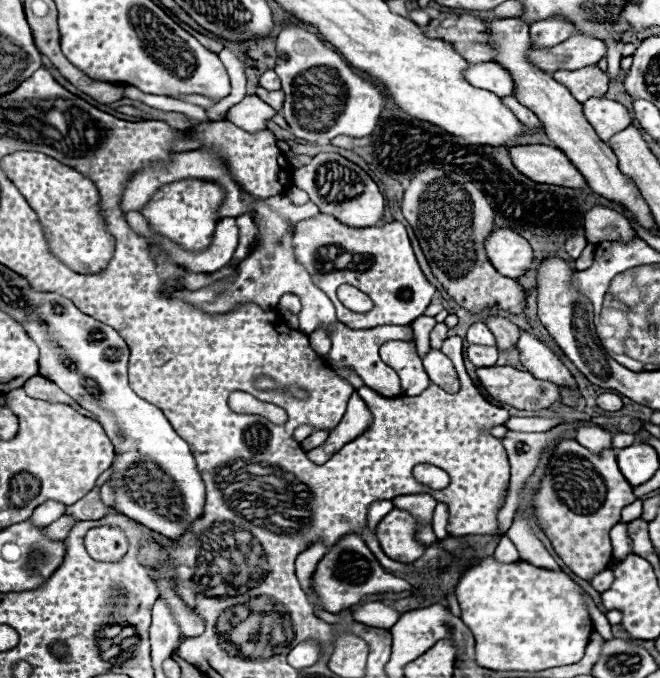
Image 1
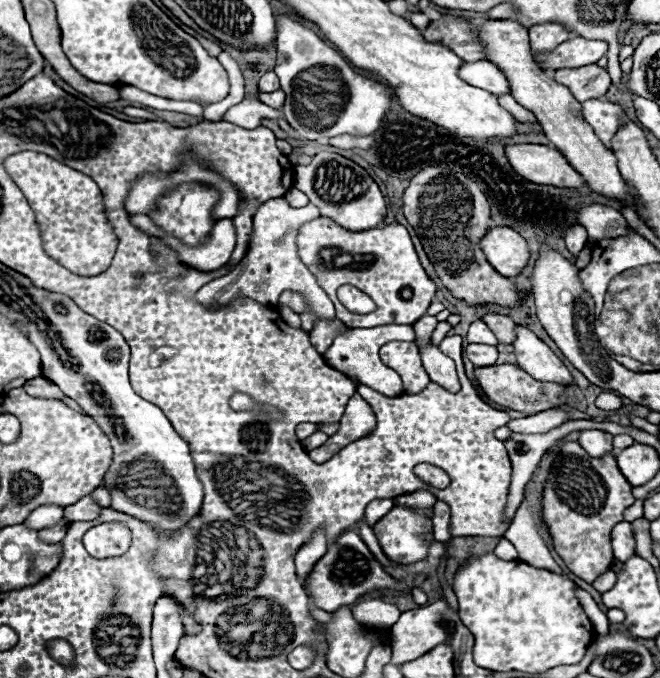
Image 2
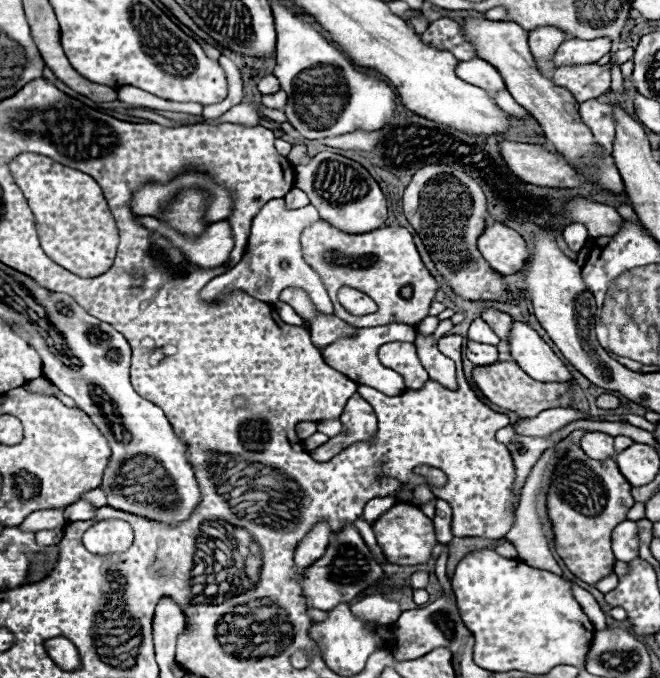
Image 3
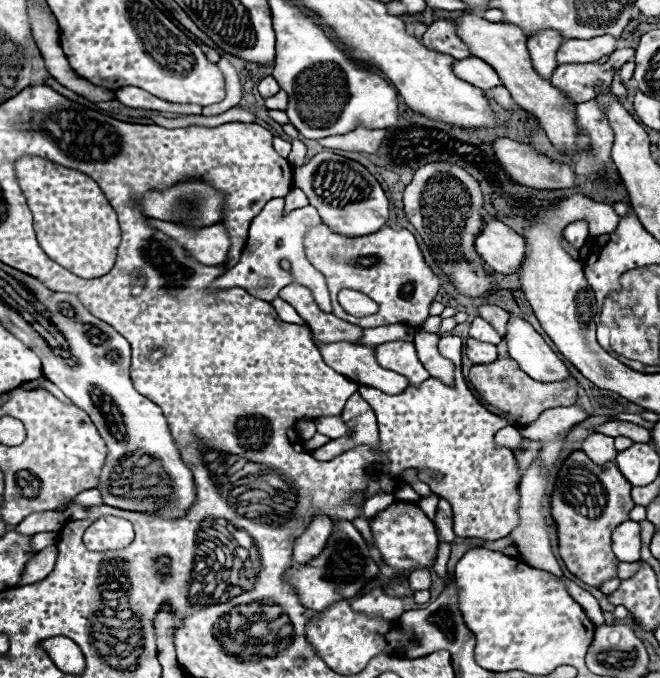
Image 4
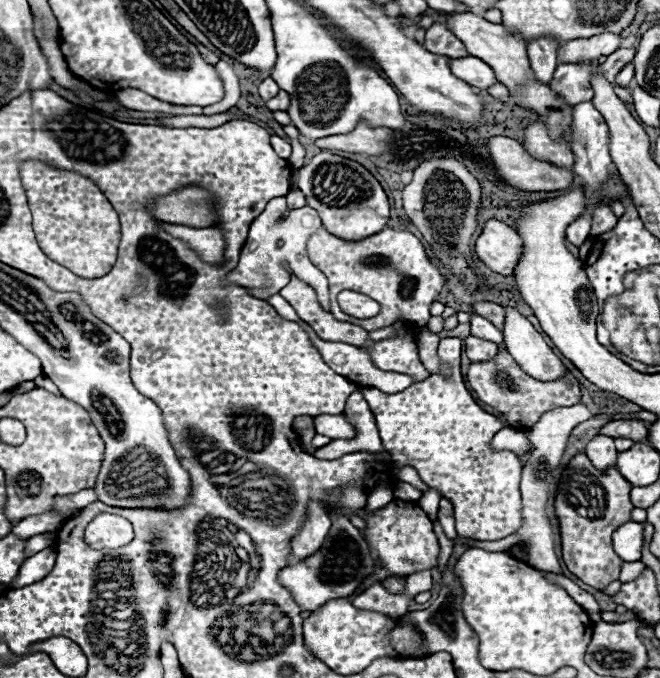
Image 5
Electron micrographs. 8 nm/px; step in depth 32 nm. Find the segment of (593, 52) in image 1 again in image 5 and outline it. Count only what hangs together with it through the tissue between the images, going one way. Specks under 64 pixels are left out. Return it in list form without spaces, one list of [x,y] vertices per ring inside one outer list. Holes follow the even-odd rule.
[[[612,32],[596,34],[592,38],[576,38],[558,48],[558,58],[562,62],[572,62],[572,64],[582,60],[596,60],[600,56],[608,56],[614,50],[618,50],[620,40],[622,36]]]

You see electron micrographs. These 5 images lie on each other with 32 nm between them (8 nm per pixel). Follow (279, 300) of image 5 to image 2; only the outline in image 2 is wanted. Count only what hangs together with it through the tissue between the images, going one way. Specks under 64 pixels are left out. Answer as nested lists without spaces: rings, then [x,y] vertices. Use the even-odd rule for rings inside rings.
[[[278,304],[278,312],[280,312],[280,316],[284,318],[284,322],[288,322],[288,324],[290,324],[290,326],[294,326],[294,328],[300,328],[302,320],[300,320],[300,316],[298,316],[296,312],[292,312],[290,308],[280,306],[280,304]]]

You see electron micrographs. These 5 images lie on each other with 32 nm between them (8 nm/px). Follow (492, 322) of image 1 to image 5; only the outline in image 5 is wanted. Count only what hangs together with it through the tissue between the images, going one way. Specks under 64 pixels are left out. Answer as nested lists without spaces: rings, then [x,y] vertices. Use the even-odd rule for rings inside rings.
[[[476,302],[474,304],[474,312],[492,320],[500,330],[502,330],[502,320],[504,320],[504,310],[502,306],[494,304],[494,302]]]

